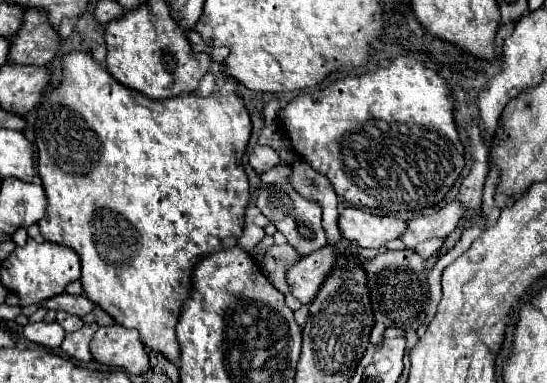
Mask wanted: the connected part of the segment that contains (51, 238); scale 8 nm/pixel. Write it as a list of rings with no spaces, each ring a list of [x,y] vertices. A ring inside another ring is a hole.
[[[73,51],[63,59],[63,83],[51,93],[43,95],[41,105],[37,107],[35,119],[35,135],[37,135],[37,155],[39,155],[39,175],[49,199],[47,213],[39,221],[39,229],[45,241],[65,245],[73,249],[81,259],[81,285],[85,295],[99,305],[105,313],[109,313],[119,325],[137,329],[141,335],[141,343],[151,351],[159,351],[171,363],[179,359],[179,343],[175,339],[175,325],[181,317],[181,307],[189,299],[193,289],[193,267],[199,259],[227,247],[235,247],[239,237],[243,235],[245,225],[245,209],[249,203],[249,181],[243,169],[243,155],[251,137],[251,119],[245,109],[241,97],[229,93],[213,93],[209,97],[199,97],[197,93],[179,95],[167,101],[153,101],[137,91],[125,89],[117,83],[89,53]]]

